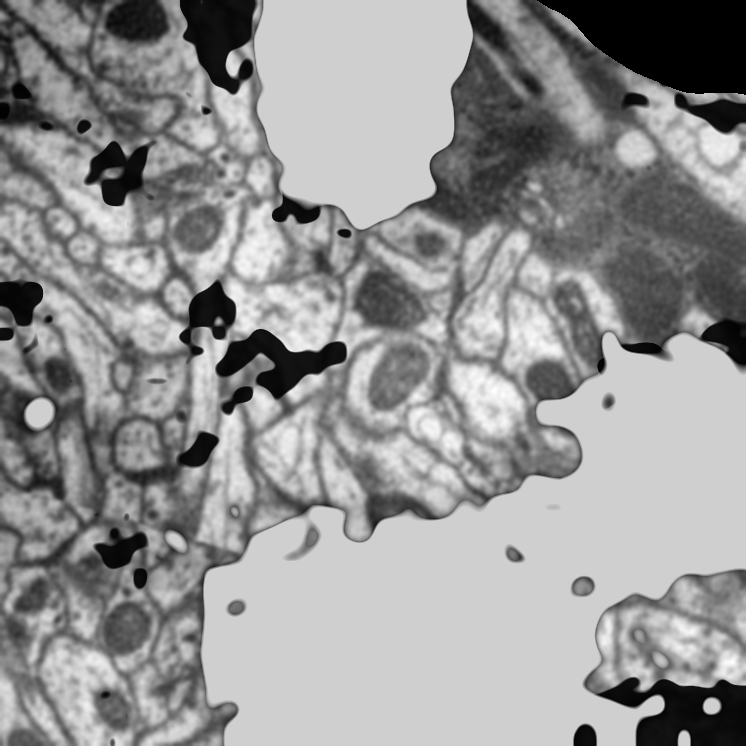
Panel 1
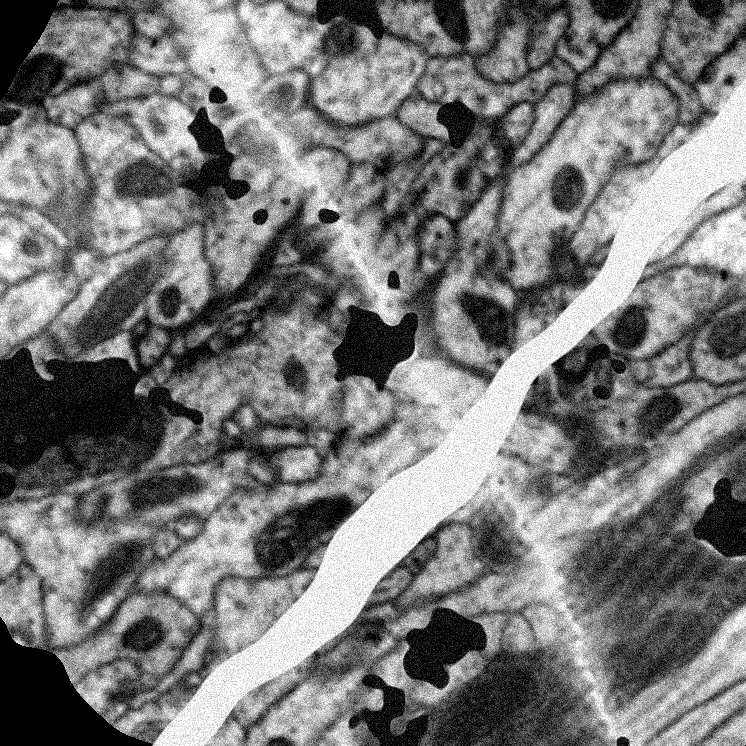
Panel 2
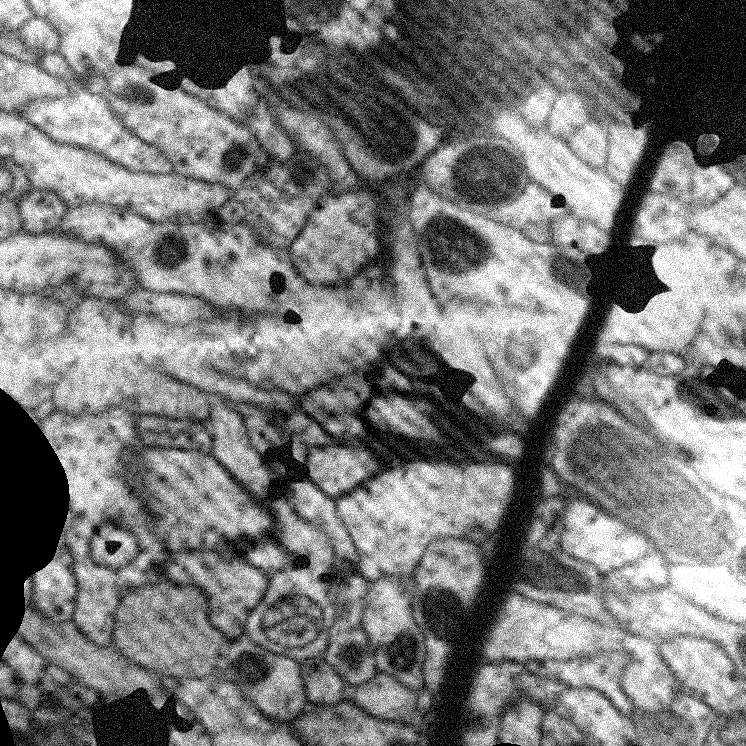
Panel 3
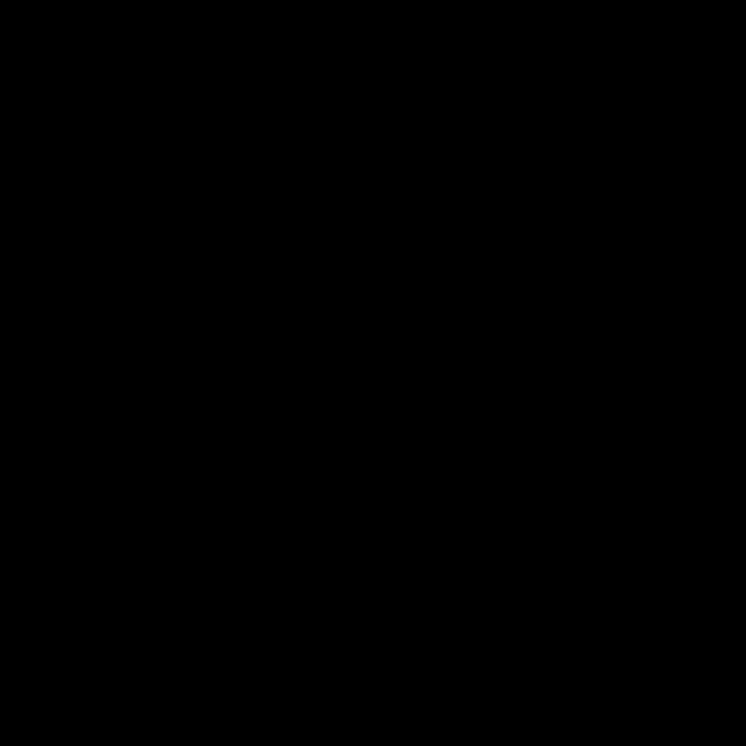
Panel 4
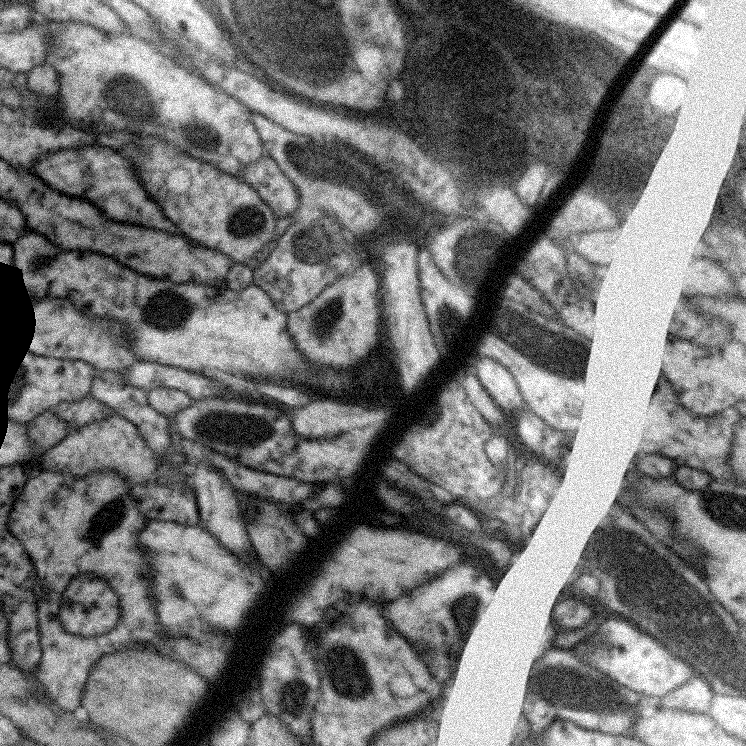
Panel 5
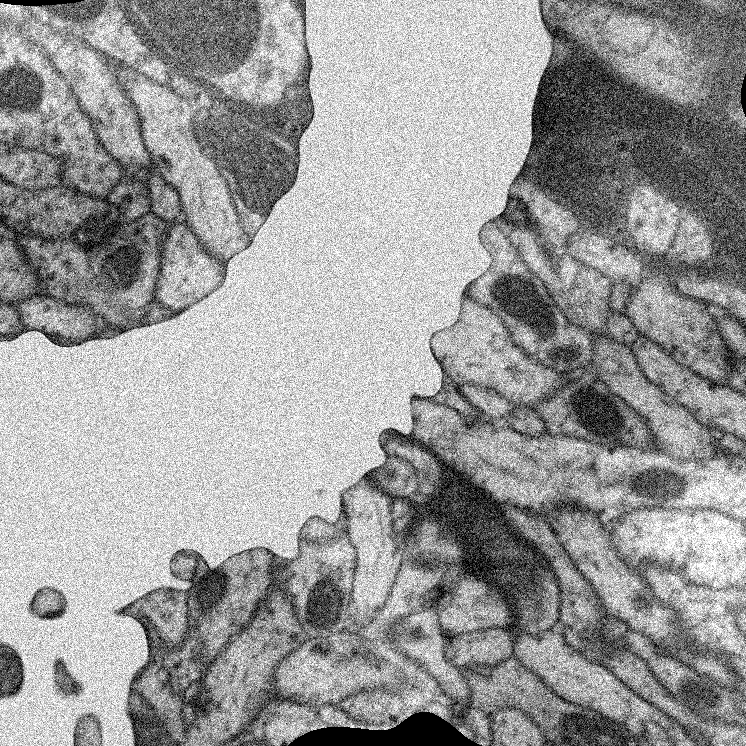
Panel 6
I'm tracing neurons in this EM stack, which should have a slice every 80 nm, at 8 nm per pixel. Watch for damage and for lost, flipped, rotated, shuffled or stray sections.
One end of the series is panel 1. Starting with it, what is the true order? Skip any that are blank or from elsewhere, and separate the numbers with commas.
1, 6, 3, 5, 2

